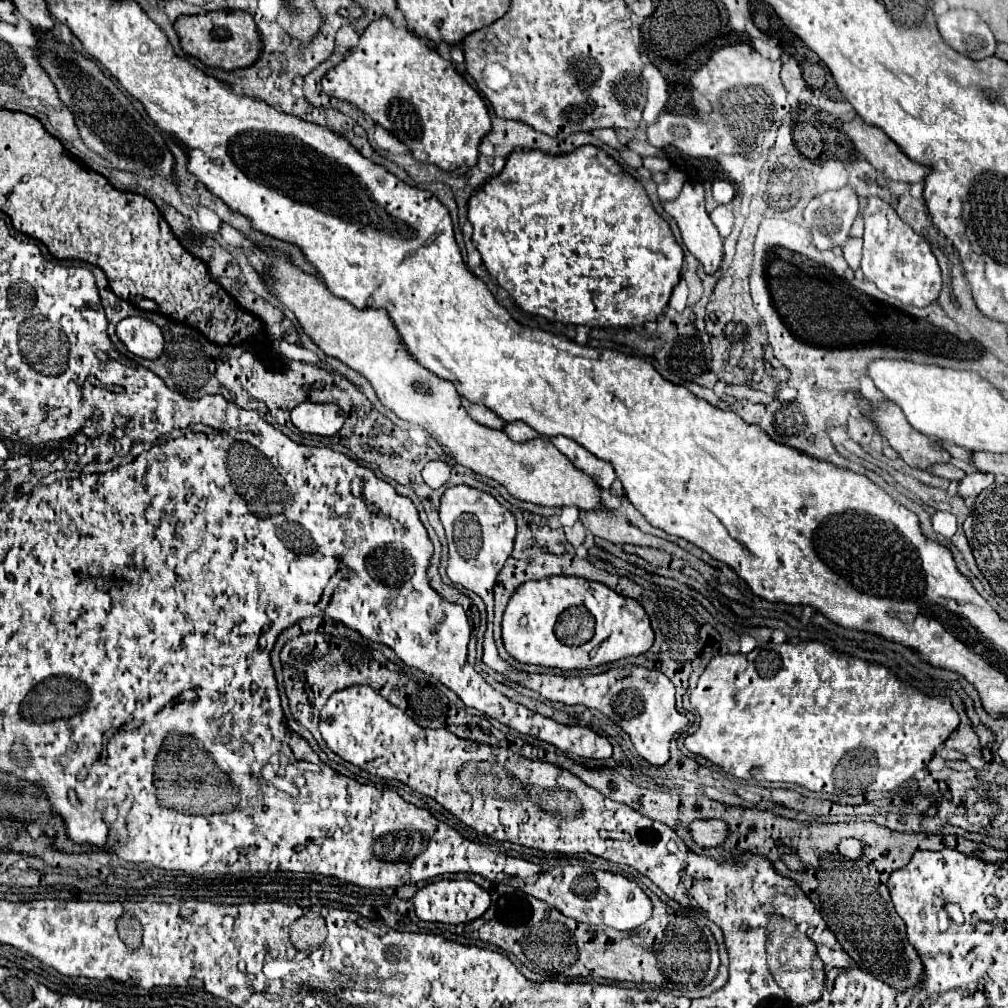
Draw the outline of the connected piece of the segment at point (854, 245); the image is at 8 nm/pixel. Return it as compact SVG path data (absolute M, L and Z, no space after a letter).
M850 238L844 246L844 258L852 270L860 268L860 258L862 258L862 240L860 238Z

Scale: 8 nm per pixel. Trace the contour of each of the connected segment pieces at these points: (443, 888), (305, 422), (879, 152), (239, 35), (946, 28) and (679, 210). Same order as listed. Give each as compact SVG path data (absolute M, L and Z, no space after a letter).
M438 880L420 888L412 900L414 912L424 922L442 922L442 924L460 924L480 918L490 906L490 894L470 880Z
M302 402L292 410L292 424L306 434L334 436L344 424L344 414L336 404Z
M860 116L844 122L842 128L854 142L856 150L864 154L866 160L890 180L912 184L922 182L928 174L928 166L912 162L880 128L866 124Z
M218 10L198 16L180 16L176 20L176 32L186 54L198 58L206 66L216 66L222 70L250 68L258 62L262 52L262 42L254 18L238 10Z
M948 10L936 22L940 36L956 52L972 60L982 60L996 52L996 40L988 24L974 10Z
M686 182L682 192L678 194L678 198L670 200L670 202L664 202L662 206L676 220L676 224L678 224L678 228L682 232L686 248L702 262L702 266L704 266L704 270L708 274L716 272L718 266L720 266L720 260L722 260L722 238L718 234L718 228L710 220L708 212L704 210L704 186L694 184L694 182Z

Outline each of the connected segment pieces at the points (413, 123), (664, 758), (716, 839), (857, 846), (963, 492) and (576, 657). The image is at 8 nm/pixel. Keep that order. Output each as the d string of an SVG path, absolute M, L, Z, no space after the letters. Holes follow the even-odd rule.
M382 16L374 20L360 36L360 44L350 56L322 78L322 88L328 96L346 100L368 114L376 124L392 132L408 146L412 156L420 162L436 164L440 170L456 170L460 166L476 166L480 140L492 130L490 114L480 94L458 74L452 62L430 50L424 40L414 36L408 28L396 30L392 20Z
M488 642L488 646L484 646L482 662L492 670L502 672L504 676L510 676L512 672L514 674L512 680L540 692L546 698L560 700L564 704L582 704L588 708L596 708L598 712L604 712L630 736L636 752L652 766L662 766L668 762L672 736L688 726L688 718L680 714L674 706L674 684L662 672L656 670L628 666L628 668L612 668L596 676L574 676L574 678L554 676L554 674L514 672L514 668L498 656L494 642Z
M716 818L694 820L688 826L688 832L700 848L716 848L726 842L730 834L730 826L724 820L716 820Z
M844 838L838 842L838 852L846 858L858 860L860 854L864 854L864 844L860 840L854 840L854 838Z
M970 472L964 476L964 480L960 482L958 486L958 494L962 498L976 498L984 488L988 488L990 484L994 482L994 476L992 474L976 474L976 472Z
M552 576L534 582L530 580L512 594L502 618L502 640L506 652L522 664L582 670L644 654L654 642L654 632L650 628L648 614L636 600L624 598L600 582L576 576ZM571 606L584 606L596 618L596 634L582 646L564 646L554 636L554 624L560 612Z

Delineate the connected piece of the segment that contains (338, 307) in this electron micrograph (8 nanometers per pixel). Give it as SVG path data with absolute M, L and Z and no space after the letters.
M276 252L266 254L272 260L272 272L268 278L270 292L296 314L302 330L326 356L334 356L358 374L366 376L386 408L394 410L410 424L420 424L456 464L496 480L522 502L550 508L576 506L580 510L596 510L602 504L602 488L588 474L572 466L572 462L568 462L568 458L564 458L564 454L560 454L550 442L536 438L532 442L518 444L504 432L480 426L468 418L452 382L428 374L428 370L404 354L404 346L400 346L400 338L396 338L396 328L384 310L362 312L348 300L328 292L318 276L304 274L286 256Z

